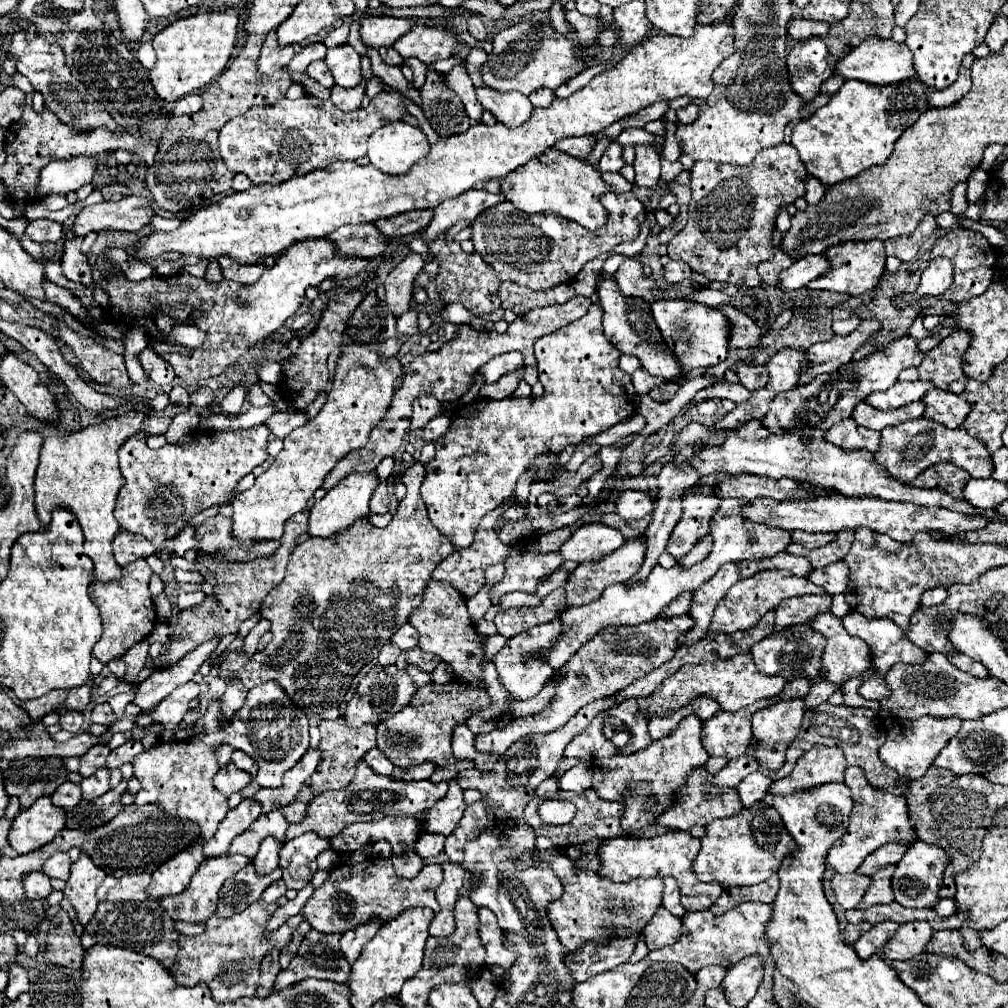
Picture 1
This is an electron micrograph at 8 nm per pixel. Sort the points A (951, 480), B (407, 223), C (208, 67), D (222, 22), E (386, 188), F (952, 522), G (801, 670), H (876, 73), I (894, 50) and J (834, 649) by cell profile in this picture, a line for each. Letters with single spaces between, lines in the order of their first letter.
A
B
C D
E
F
G
H I
J

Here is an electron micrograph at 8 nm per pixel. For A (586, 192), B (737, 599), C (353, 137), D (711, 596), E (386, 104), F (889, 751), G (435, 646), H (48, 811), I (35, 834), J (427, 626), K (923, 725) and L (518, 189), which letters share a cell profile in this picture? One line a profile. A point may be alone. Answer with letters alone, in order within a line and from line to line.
A L
B
C E
D
F K
G J
H I

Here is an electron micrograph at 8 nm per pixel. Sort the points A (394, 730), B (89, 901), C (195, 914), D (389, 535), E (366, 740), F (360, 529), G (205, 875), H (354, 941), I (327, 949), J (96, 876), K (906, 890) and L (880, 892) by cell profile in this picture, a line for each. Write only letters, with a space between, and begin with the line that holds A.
A
B J
C G
D F
E
H
I
K
L

